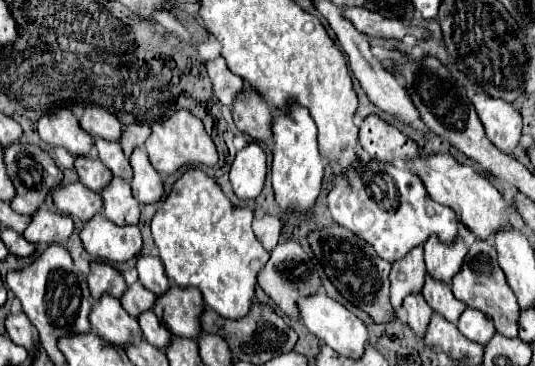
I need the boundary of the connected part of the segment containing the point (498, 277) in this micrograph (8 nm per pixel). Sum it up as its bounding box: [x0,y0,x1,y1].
[451,238,519,338]

